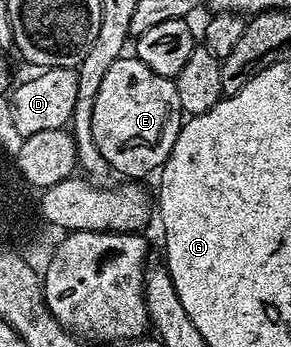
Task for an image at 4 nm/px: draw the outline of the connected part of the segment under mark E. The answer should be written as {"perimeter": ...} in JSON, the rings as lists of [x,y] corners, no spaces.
{"perimeter":[[[125,54],[103,74],[97,92],[92,93],[93,109],[89,112],[89,132],[93,135],[93,144],[97,152],[117,172],[123,172],[124,177],[135,178],[137,174],[156,173],[169,159],[173,144],[181,133],[183,113],[179,106],[179,94],[176,83],[170,77],[155,74],[136,55]]]}

